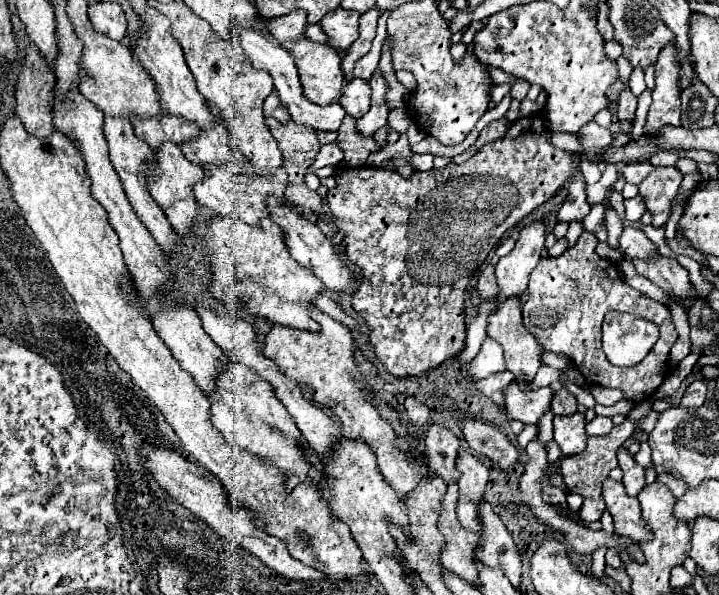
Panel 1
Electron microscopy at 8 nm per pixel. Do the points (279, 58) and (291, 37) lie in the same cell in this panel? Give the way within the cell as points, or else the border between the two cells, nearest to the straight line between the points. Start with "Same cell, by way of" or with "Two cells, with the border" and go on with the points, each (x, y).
Two cells, with the border (267, 33), (276, 43), (279, 43), (285, 50), (288, 50), (295, 59), (304, 95), (310, 101), (321, 106), (340, 103)

